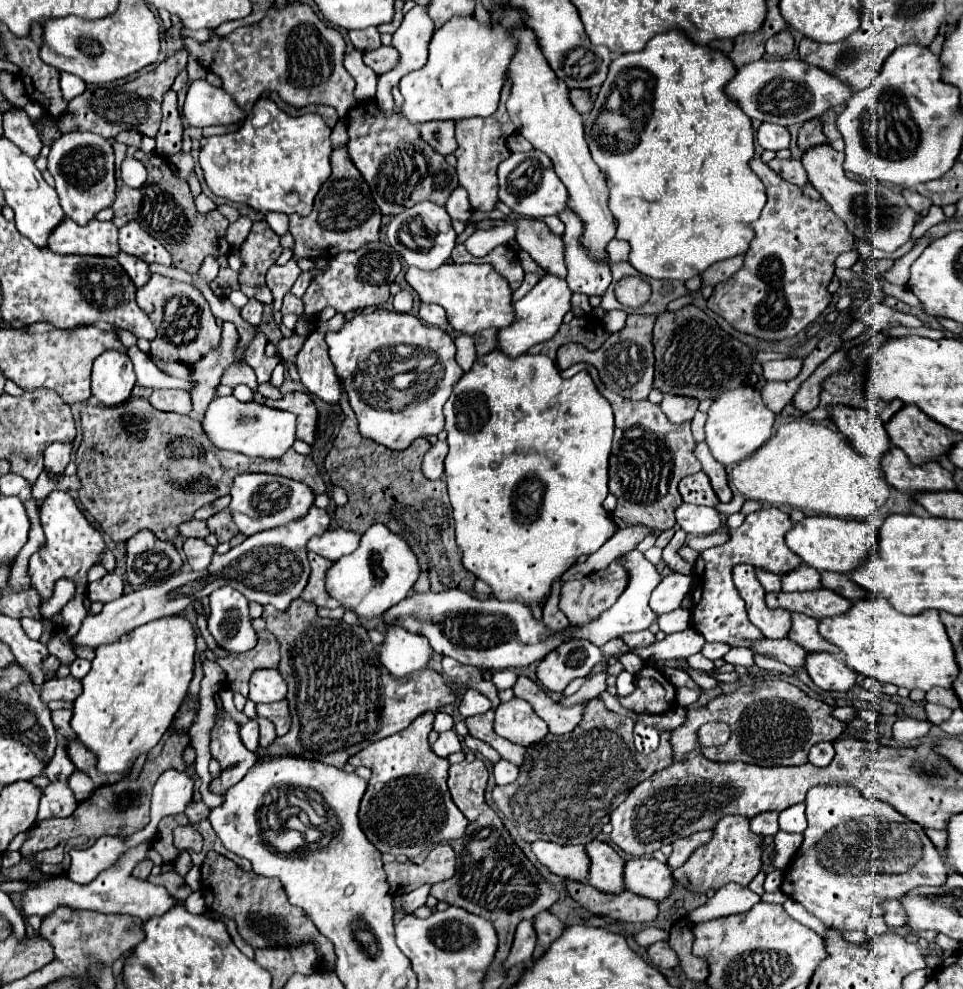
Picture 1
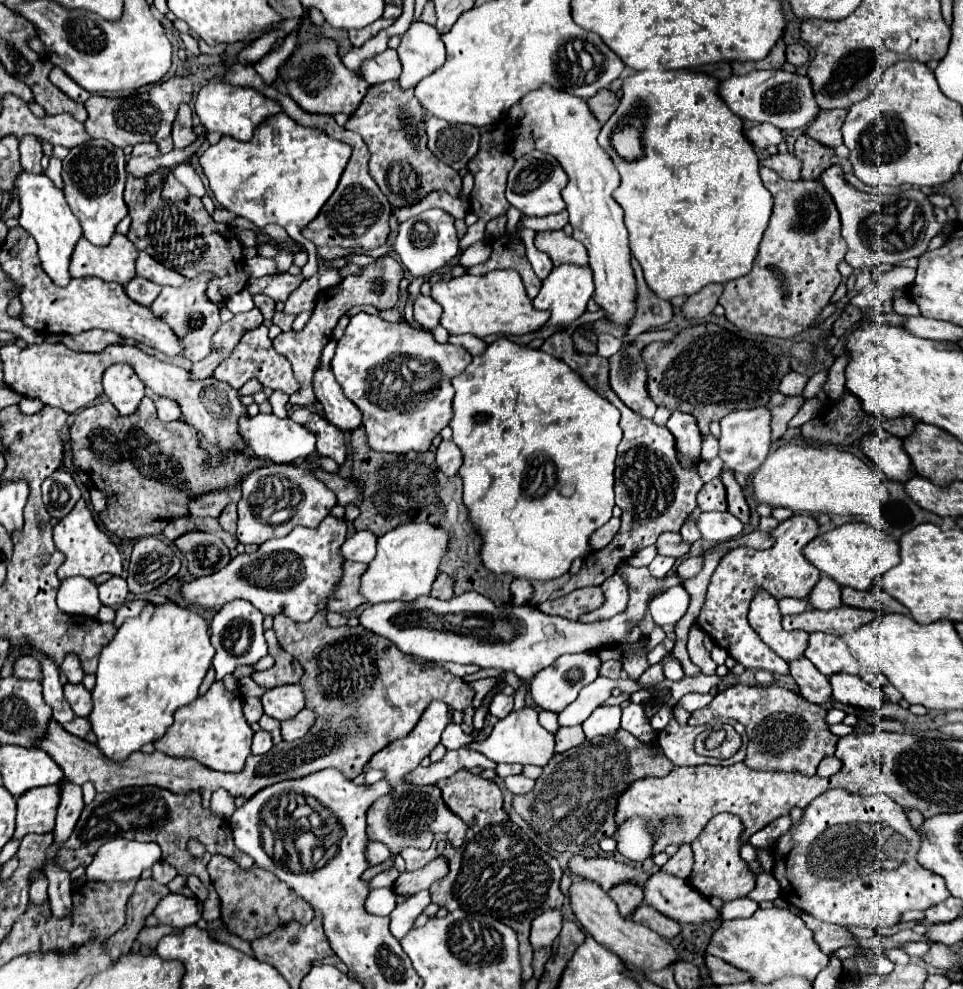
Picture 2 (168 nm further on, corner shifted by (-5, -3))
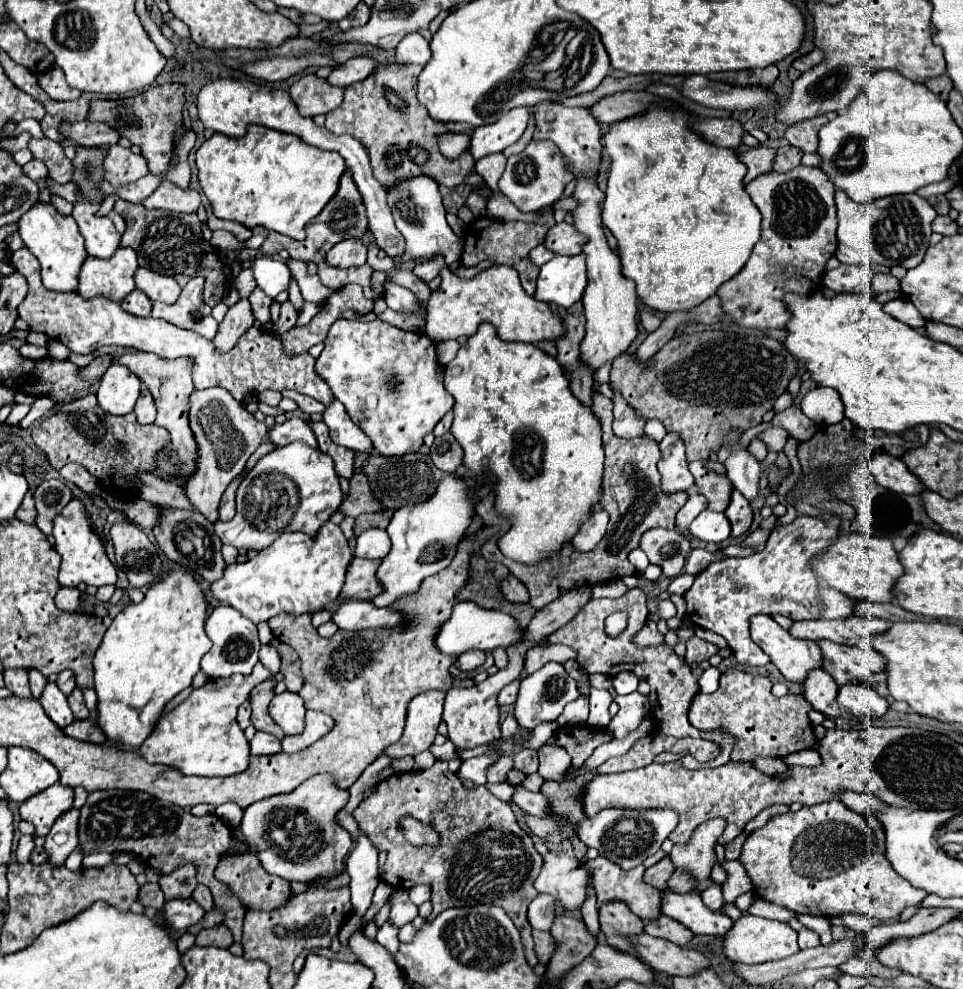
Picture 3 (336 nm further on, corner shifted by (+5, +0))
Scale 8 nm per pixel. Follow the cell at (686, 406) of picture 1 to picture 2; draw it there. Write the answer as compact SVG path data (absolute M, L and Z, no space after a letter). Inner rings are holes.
M671 412L667 420L667 428L675 436L677 448L681 450L679 456L683 460L683 466L693 466L699 460L701 450L701 432L697 426L697 418L687 412Z

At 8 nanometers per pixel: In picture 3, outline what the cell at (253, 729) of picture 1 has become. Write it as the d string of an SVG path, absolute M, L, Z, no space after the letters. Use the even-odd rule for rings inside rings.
M257 733L251 739L251 755L275 755L281 753L281 739L273 737L271 733Z

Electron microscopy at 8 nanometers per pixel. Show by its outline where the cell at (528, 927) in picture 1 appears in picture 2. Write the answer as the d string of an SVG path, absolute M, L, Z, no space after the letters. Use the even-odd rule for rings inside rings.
M547 910L539 914L531 924L531 946L533 950L551 946L557 934L561 932L561 912L559 910Z

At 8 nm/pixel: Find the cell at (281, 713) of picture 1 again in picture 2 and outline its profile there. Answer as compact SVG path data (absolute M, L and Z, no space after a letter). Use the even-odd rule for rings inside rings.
M303 708L297 716L293 716L291 720L283 720L281 722L281 734L283 734L283 740L291 742L291 740L297 740L301 736L307 734L307 730L311 728L315 720L315 714L307 708Z

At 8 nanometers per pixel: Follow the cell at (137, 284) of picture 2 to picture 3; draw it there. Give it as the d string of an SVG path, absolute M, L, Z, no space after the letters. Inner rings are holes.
M135 289L133 293L129 293L129 297L125 297L125 301L121 301L121 307L131 315L149 317L153 303L149 299L145 299L145 295L139 289Z

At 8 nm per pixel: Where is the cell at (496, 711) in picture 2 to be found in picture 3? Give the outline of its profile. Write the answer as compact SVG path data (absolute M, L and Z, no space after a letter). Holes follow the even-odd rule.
M515 679L513 683L509 683L507 687L501 689L501 693L499 693L499 705L501 707L507 707L507 705L513 705L515 703L517 691L519 691L519 683L521 683L521 679Z

